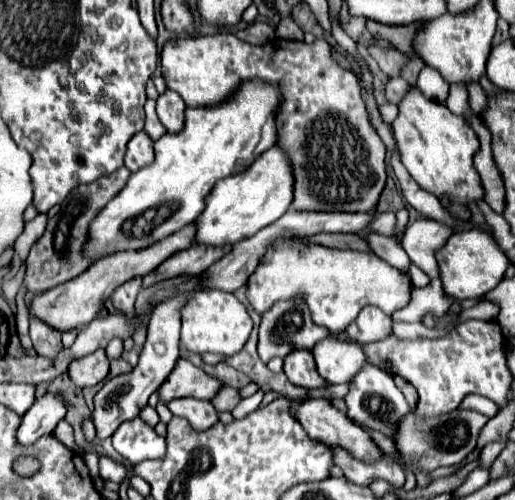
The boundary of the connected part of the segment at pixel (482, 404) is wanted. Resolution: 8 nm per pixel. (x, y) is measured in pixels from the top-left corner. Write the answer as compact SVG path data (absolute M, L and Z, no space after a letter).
M478 394L466 396L458 408L460 408L460 410L476 410L476 412L480 412L480 414L486 414L488 418L492 418L492 416L498 412L498 406L496 406L492 400L484 398L484 396L478 396Z

